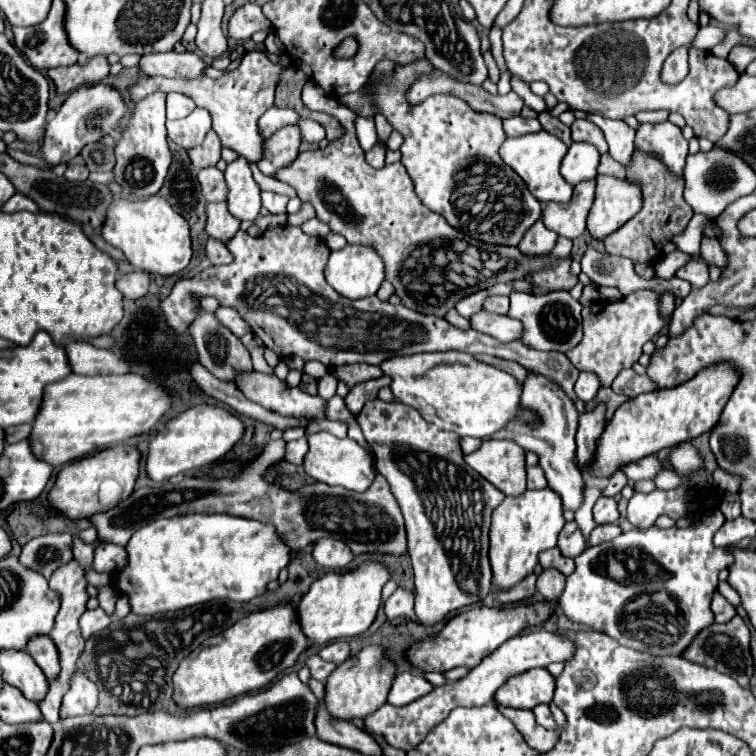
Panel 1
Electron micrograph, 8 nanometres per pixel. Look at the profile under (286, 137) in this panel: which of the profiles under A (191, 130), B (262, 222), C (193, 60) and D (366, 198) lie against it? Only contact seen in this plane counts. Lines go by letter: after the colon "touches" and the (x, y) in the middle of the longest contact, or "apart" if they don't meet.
A: apart
B: apart
C: apart
D: touches (286, 165)

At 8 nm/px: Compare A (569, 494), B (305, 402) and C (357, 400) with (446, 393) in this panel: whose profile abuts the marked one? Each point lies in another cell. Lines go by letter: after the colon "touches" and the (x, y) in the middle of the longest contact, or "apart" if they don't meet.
A: touches (520, 416)
B: apart
C: touches (388, 377)

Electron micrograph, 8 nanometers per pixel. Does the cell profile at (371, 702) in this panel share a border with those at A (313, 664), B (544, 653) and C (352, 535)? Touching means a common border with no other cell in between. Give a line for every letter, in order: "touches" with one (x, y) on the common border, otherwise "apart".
A: touches (329, 674)
B: touches (375, 710)
C: apart

